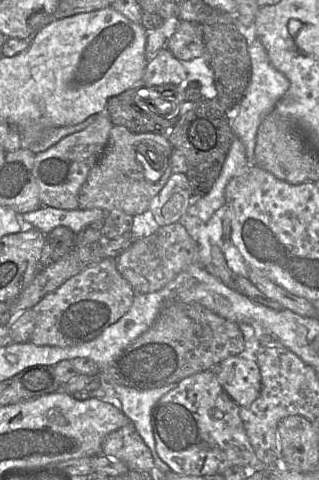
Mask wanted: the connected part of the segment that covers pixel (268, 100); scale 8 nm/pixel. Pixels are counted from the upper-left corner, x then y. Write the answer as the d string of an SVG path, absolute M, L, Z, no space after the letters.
M258 39L248 45L248 51L251 59L251 77L239 113L233 122L230 121L230 126L234 135L243 143L249 164L255 165L254 156L258 128L263 119L275 109L276 104L286 94L290 82L283 73L273 67L264 46Z

